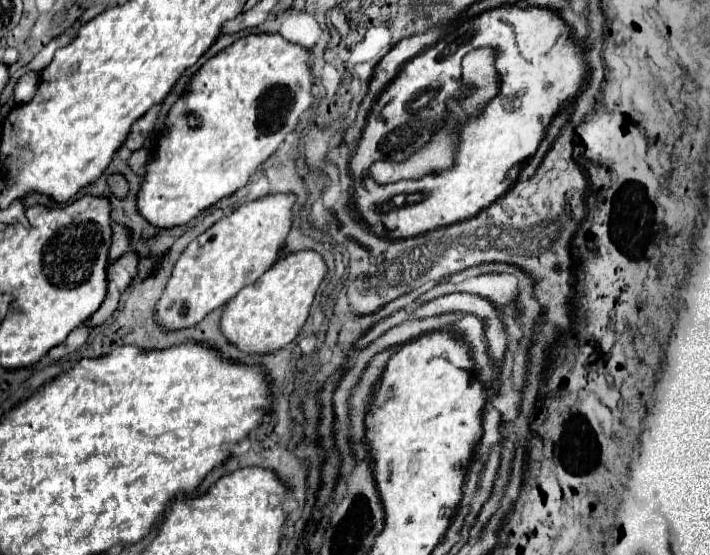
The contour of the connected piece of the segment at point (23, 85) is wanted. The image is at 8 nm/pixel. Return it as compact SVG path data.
M27 72L19 78L19 84L15 86L15 100L17 104L21 102L29 102L37 90L37 84L39 84L39 76L35 72Z

